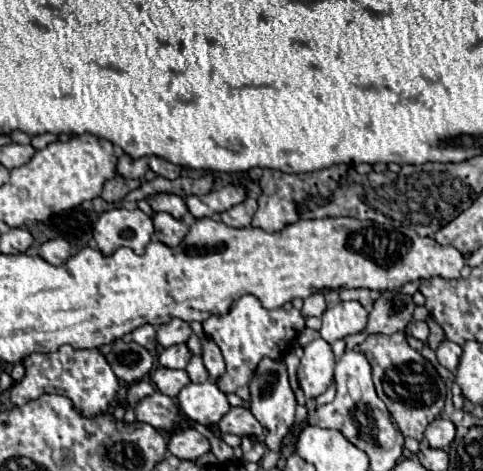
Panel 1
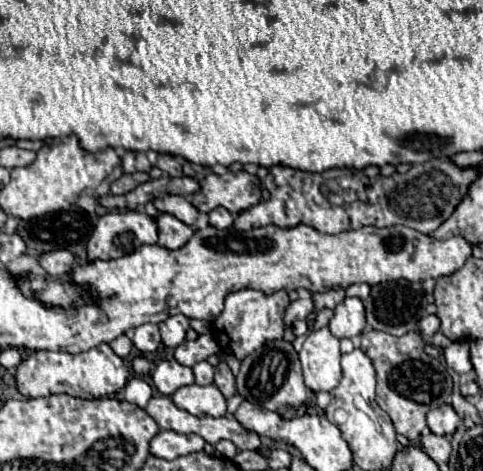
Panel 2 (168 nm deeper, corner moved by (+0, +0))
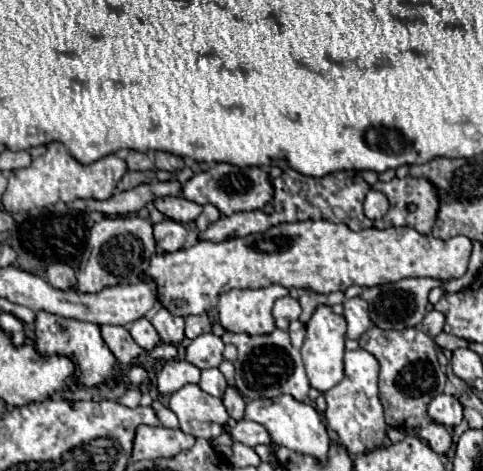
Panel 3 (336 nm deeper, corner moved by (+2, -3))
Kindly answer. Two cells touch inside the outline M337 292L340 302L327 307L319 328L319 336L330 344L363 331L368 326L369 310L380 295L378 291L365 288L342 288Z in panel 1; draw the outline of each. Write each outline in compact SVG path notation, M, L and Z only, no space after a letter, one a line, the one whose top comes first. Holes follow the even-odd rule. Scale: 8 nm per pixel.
M342 288L337 291L342 301L359 301L367 310L371 310L374 300L378 299L380 292L372 289L348 289Z
M340 300L336 305L327 307L322 314L319 336L334 344L335 341L345 340L349 335L360 333L368 326L368 313L369 310L359 301Z

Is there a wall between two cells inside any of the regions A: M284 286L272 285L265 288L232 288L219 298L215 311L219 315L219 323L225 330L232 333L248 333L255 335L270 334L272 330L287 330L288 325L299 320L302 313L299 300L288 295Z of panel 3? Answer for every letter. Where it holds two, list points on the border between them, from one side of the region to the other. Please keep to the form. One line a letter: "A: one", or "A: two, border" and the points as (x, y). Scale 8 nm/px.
A: two, border (289, 295), (283, 295), (271, 307), (271, 316), (277, 326)

